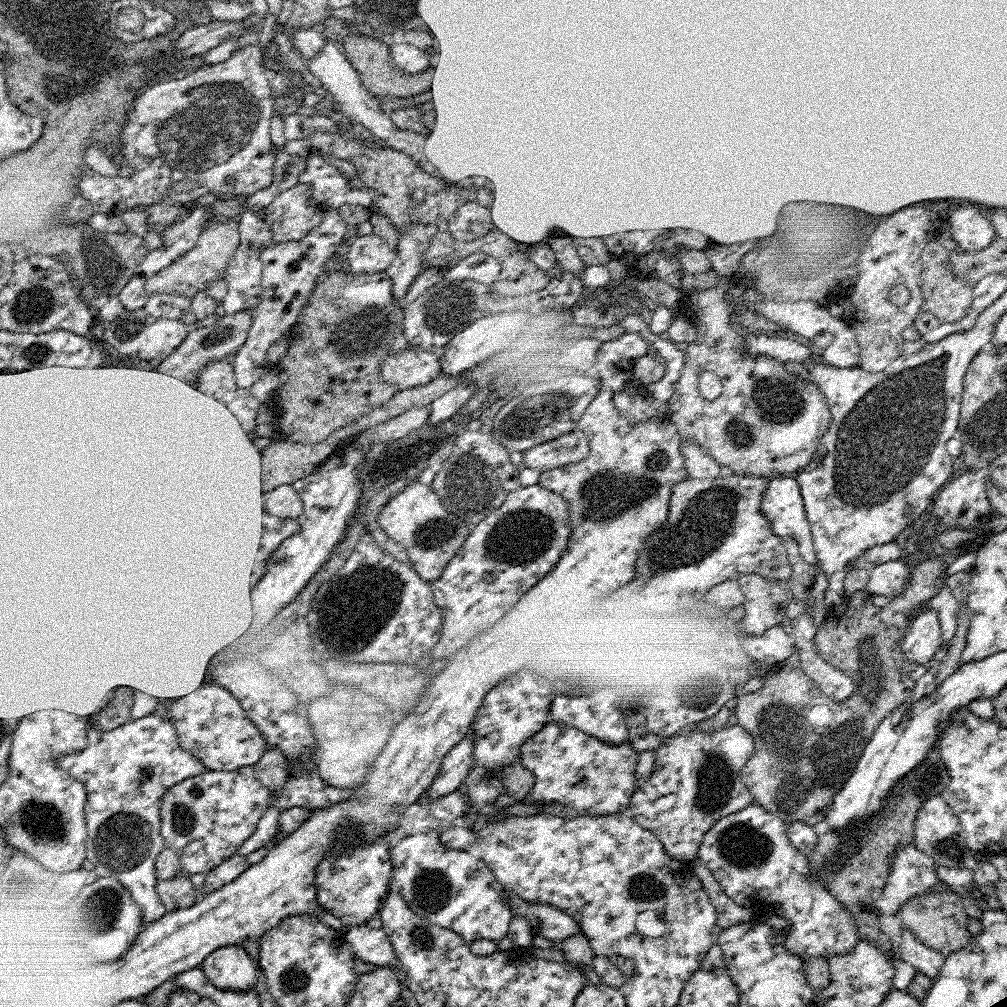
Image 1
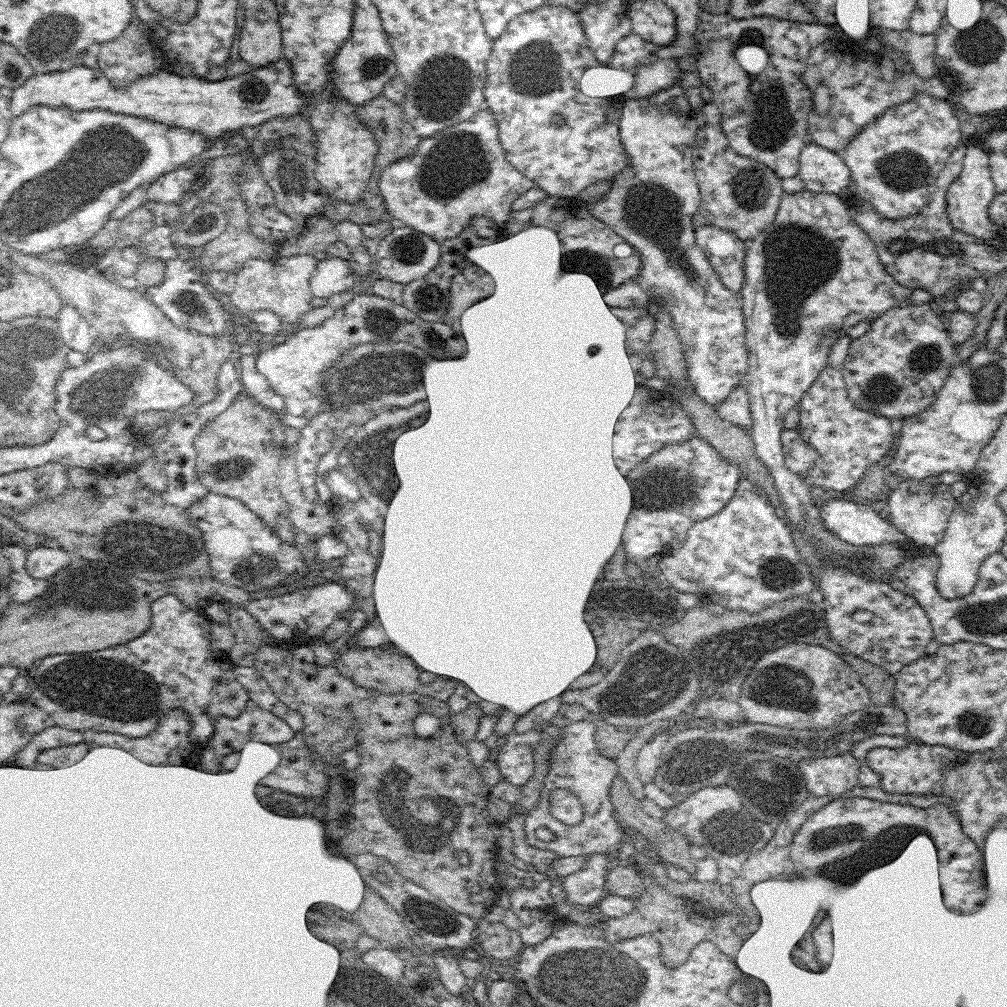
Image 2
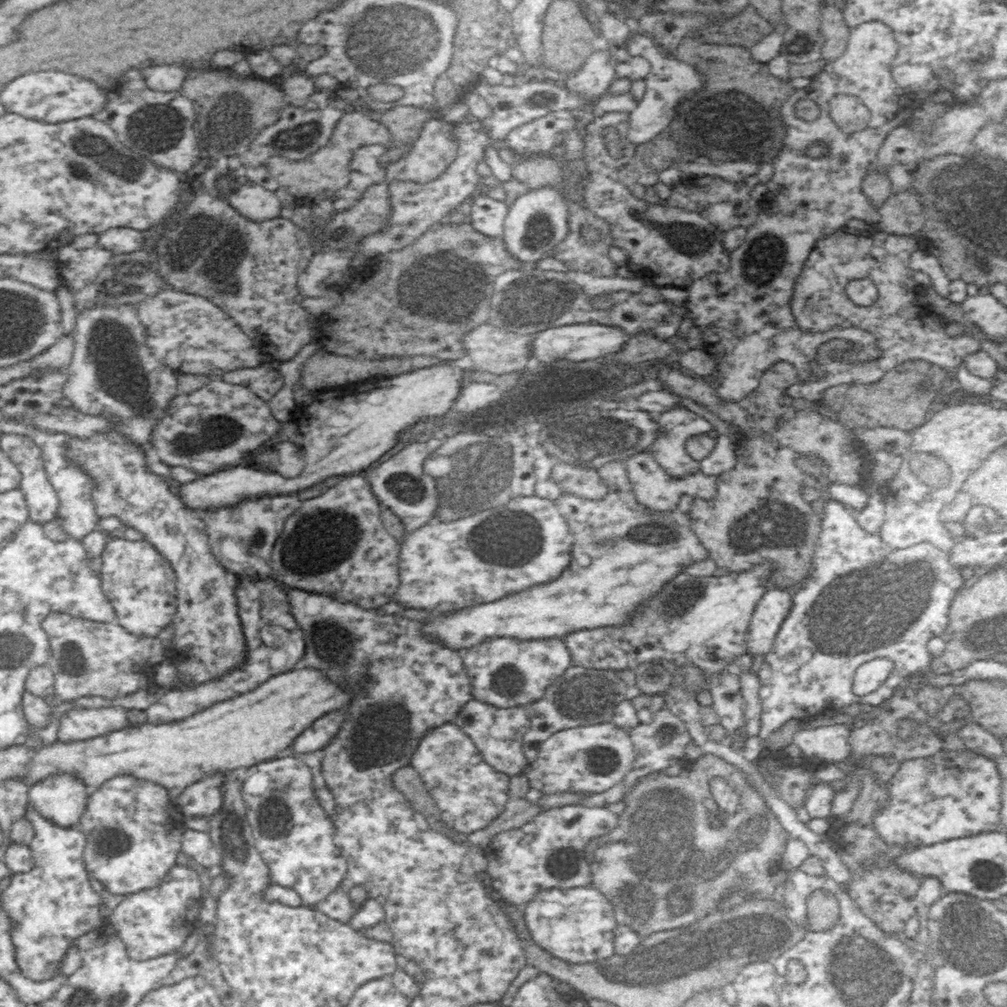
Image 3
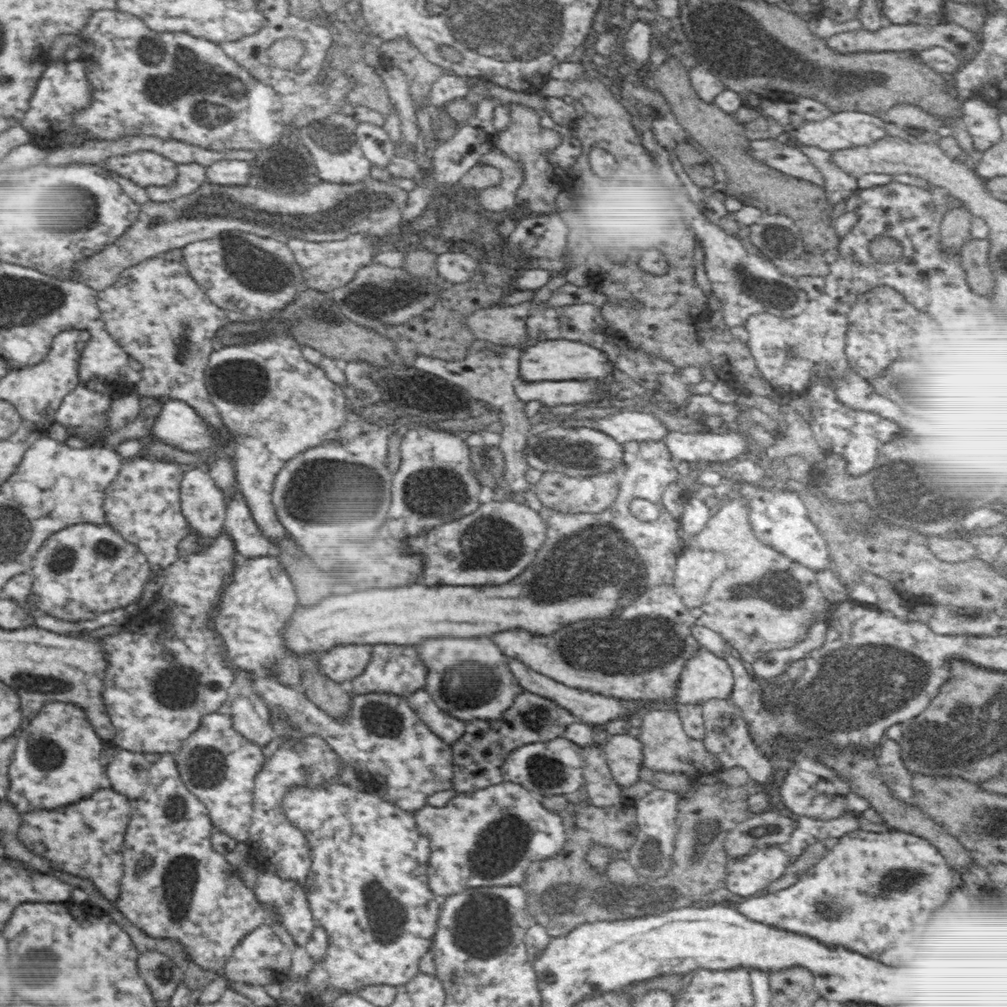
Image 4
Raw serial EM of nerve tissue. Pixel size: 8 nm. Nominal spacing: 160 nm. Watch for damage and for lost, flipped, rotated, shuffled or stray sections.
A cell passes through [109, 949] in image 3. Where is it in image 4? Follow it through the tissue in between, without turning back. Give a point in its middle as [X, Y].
[12, 884]

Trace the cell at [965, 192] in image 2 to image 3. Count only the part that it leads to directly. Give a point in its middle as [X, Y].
[61, 800]

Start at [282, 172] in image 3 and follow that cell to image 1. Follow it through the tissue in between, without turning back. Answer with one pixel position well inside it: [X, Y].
[217, 243]

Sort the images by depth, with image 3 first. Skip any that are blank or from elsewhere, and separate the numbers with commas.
3, 1, 4, 2

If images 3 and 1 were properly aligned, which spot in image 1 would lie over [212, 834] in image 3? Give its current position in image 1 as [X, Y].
[378, 926]

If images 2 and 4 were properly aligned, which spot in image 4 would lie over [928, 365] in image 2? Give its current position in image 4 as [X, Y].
[61, 564]

